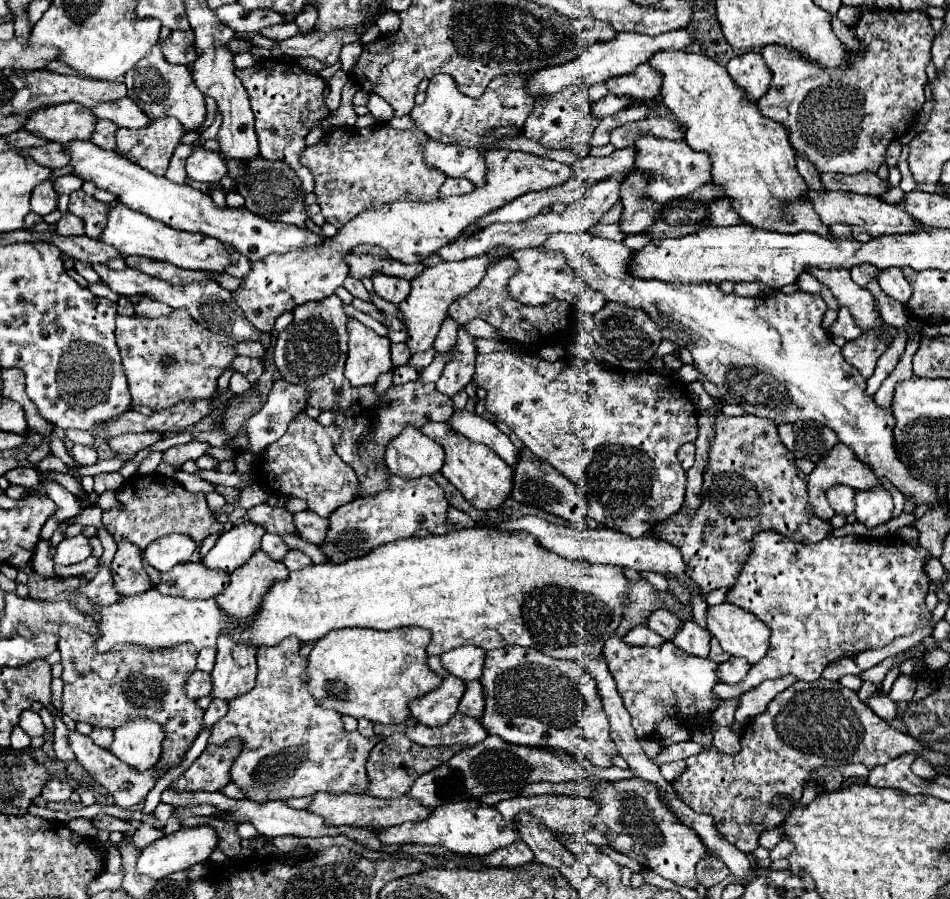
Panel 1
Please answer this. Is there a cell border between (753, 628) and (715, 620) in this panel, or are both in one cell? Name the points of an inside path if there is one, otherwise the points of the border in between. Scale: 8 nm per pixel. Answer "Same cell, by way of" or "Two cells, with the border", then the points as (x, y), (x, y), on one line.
Same cell, by way of (734, 618)

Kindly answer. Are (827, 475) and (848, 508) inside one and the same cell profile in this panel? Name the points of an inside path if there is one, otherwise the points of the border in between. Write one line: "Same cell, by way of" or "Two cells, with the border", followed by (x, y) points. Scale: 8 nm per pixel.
Two cells, with the border (835, 513), (833, 511), (833, 508), (829, 505), (829, 502), (827, 501), (826, 490), (838, 484), (845, 484), (846, 486), (851, 486), (855, 491)

